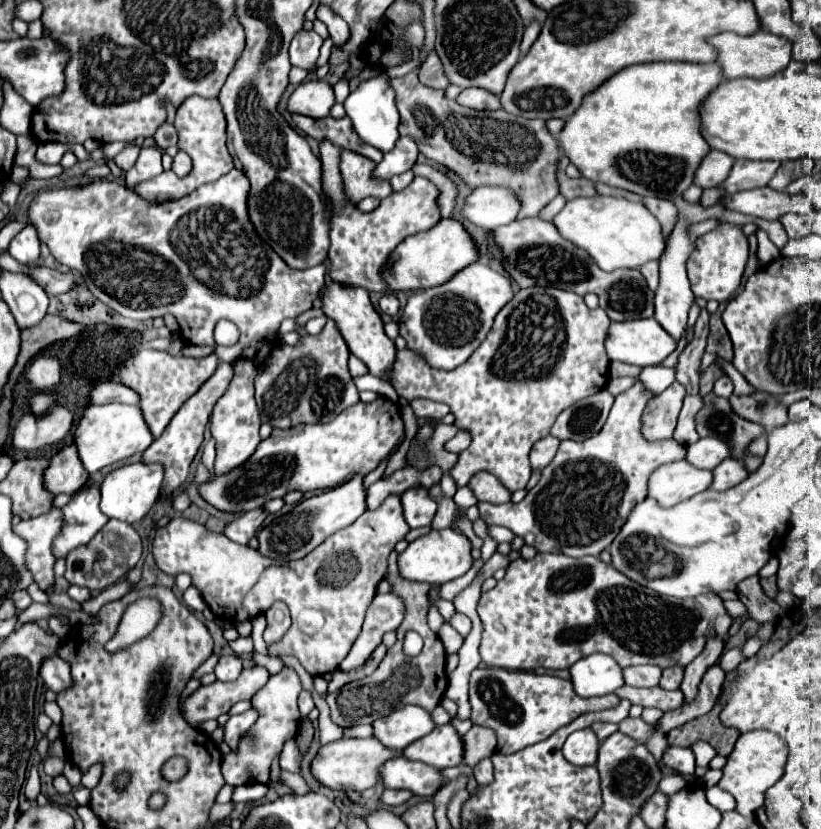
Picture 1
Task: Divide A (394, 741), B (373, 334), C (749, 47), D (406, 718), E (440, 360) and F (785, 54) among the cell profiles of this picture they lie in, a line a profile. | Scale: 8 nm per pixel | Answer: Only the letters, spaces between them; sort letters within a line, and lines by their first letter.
A D
B
C F
E

